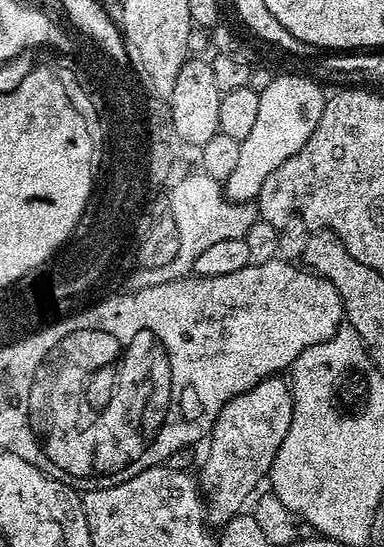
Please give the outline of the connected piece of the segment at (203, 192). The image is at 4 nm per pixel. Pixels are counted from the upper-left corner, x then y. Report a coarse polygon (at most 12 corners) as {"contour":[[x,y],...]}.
{"contour":[[186,174],[171,187],[181,259],[193,266],[221,241],[245,239],[256,202]]}

